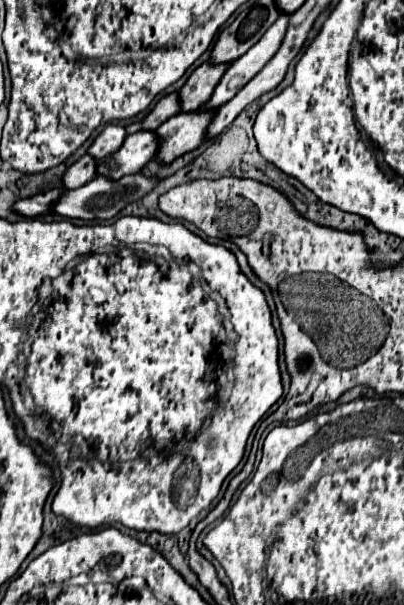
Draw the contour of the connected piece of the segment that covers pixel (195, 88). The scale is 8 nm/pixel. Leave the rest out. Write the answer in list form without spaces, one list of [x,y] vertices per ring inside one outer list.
[[[203,63],[201,67],[197,67],[191,77],[187,79],[187,83],[179,89],[179,103],[181,103],[181,113],[189,113],[189,111],[197,111],[197,107],[201,107],[203,103],[207,103],[211,99],[211,93],[215,89],[215,85],[219,83],[219,79],[223,77],[225,69],[229,65],[209,65]]]

